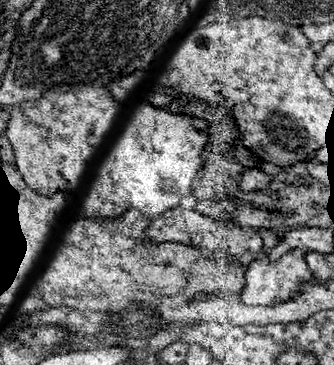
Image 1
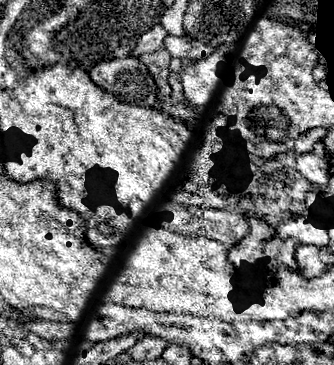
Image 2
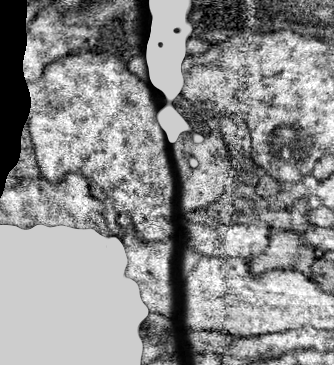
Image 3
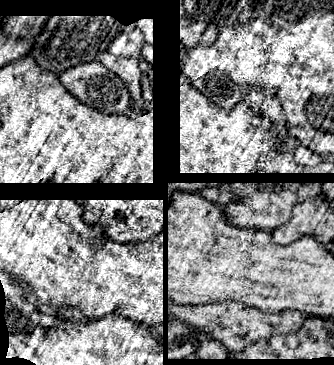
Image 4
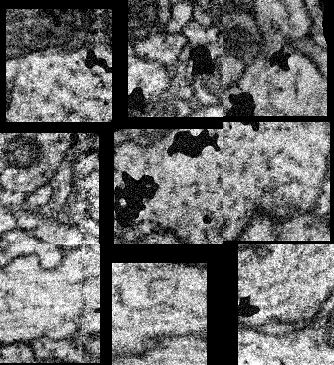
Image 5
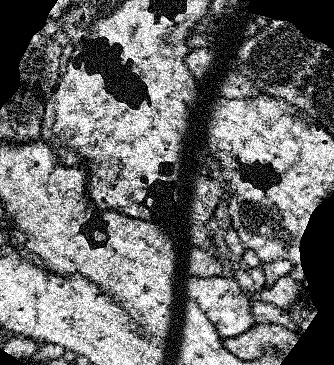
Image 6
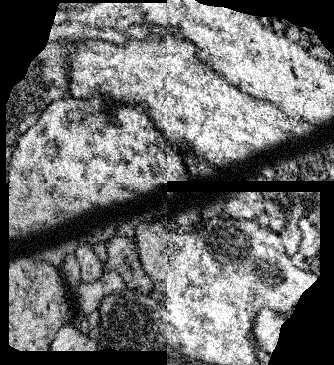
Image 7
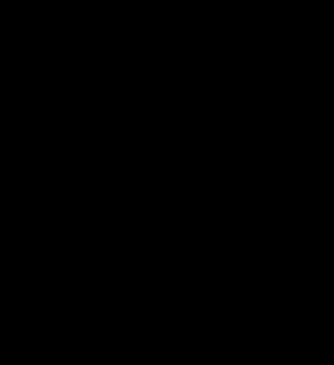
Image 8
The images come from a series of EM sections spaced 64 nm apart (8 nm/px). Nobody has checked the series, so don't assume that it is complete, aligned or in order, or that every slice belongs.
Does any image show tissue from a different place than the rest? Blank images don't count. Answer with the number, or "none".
none

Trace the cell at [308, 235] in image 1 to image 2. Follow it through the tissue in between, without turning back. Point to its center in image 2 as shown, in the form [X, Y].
[307, 231]

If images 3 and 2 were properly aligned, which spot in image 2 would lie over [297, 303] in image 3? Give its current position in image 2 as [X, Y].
[277, 292]

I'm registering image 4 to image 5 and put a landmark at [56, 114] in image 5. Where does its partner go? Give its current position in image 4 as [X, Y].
[312, 78]

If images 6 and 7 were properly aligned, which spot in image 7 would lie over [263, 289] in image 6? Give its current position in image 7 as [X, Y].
[298, 224]

